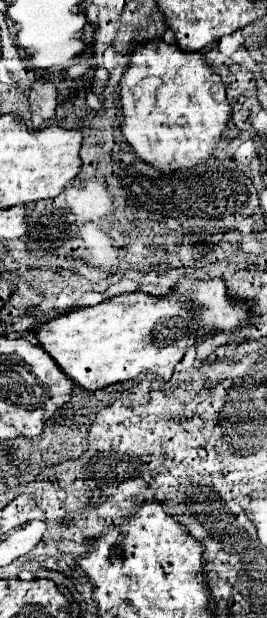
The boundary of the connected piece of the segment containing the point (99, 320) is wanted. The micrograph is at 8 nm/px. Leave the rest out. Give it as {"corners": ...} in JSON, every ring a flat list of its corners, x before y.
{"corners":[[182,278,174,296,148,296,144,292,120,294,96,306,78,308,58,316,36,332,36,340,58,364,58,368,86,390,134,380,142,372,152,372,170,380,174,366,182,360,188,344,194,344,192,304,202,304,200,324,214,330,232,330,250,320,250,308,244,302,232,302,220,278,192,280]]}

